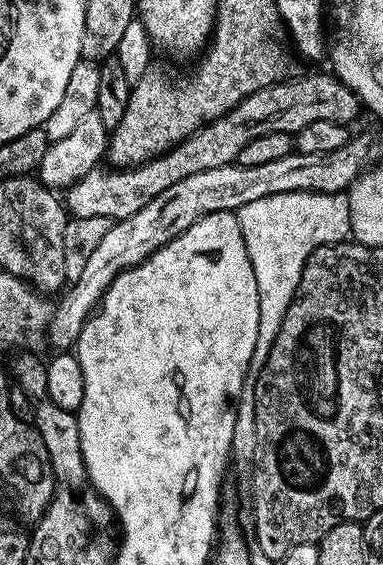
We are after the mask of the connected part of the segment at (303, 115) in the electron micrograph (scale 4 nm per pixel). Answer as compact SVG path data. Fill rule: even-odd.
M326 73L273 82L241 100L241 104L234 106L228 114L213 120L169 152L131 170L90 170L77 184L65 191L66 209L76 218L128 218L133 216L133 212L141 212L141 208L145 208L153 196L161 196L165 188L185 180L185 176L206 172L208 168L232 165L238 159L241 148L245 148L249 140L257 140L257 136L269 136L273 132L294 136L301 132L301 128L309 128L309 124L314 124L316 120L333 120L342 126L351 124L361 111L360 100L334 73Z

